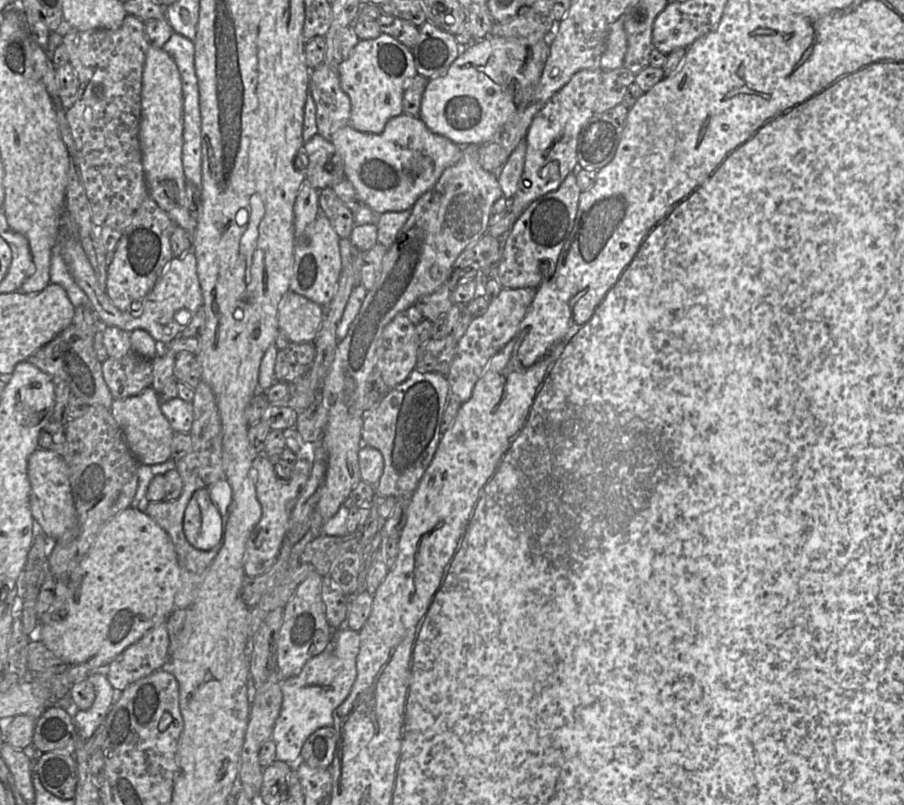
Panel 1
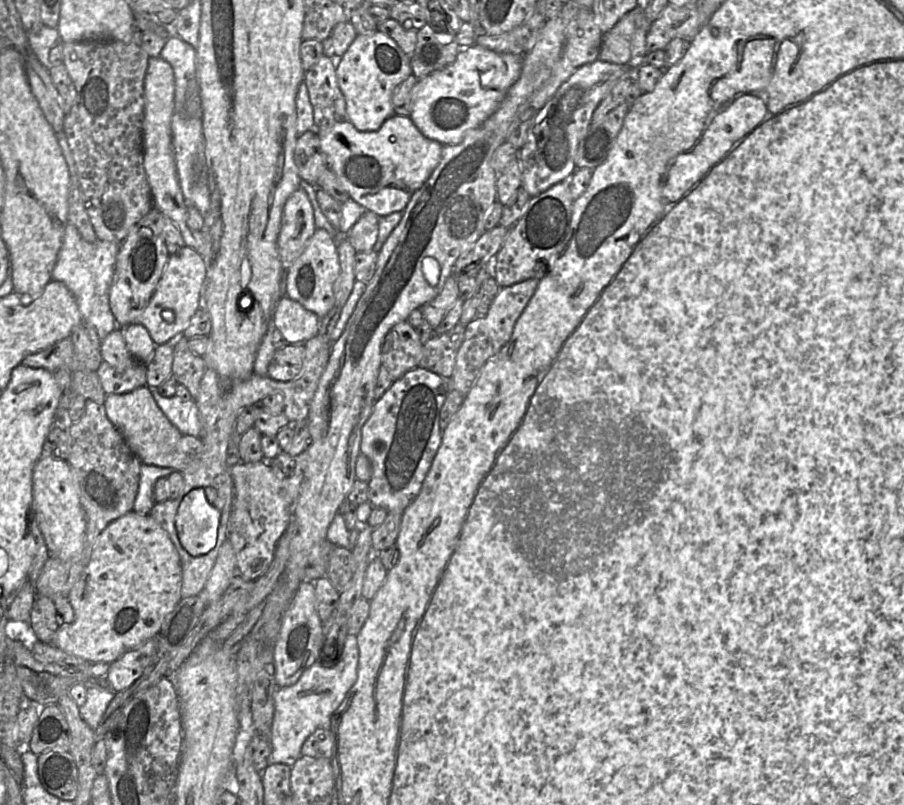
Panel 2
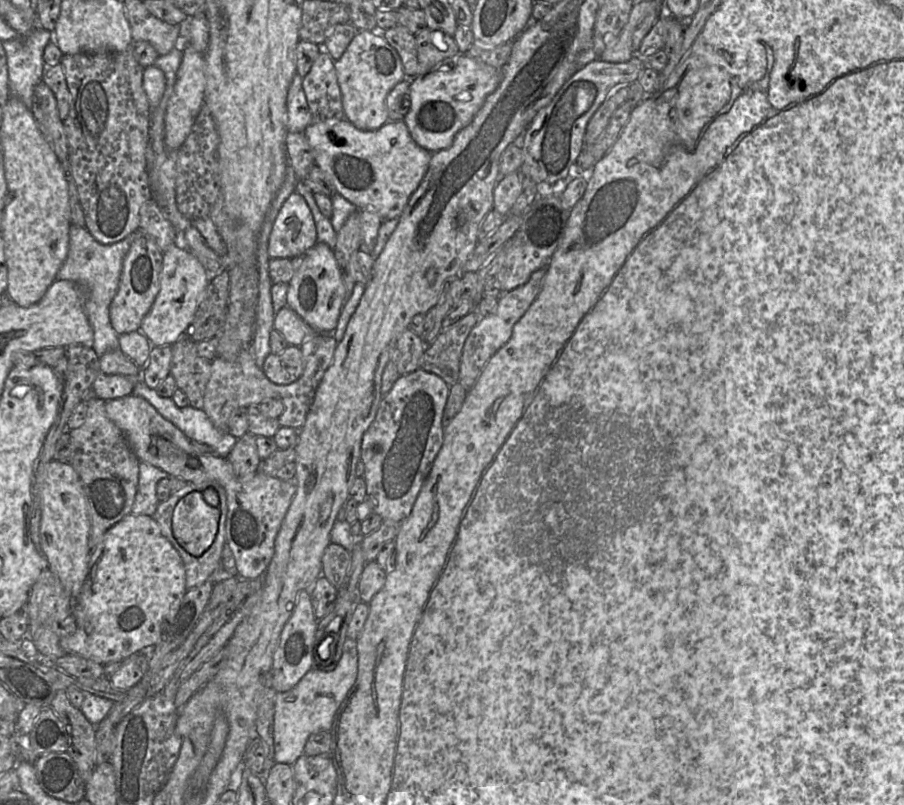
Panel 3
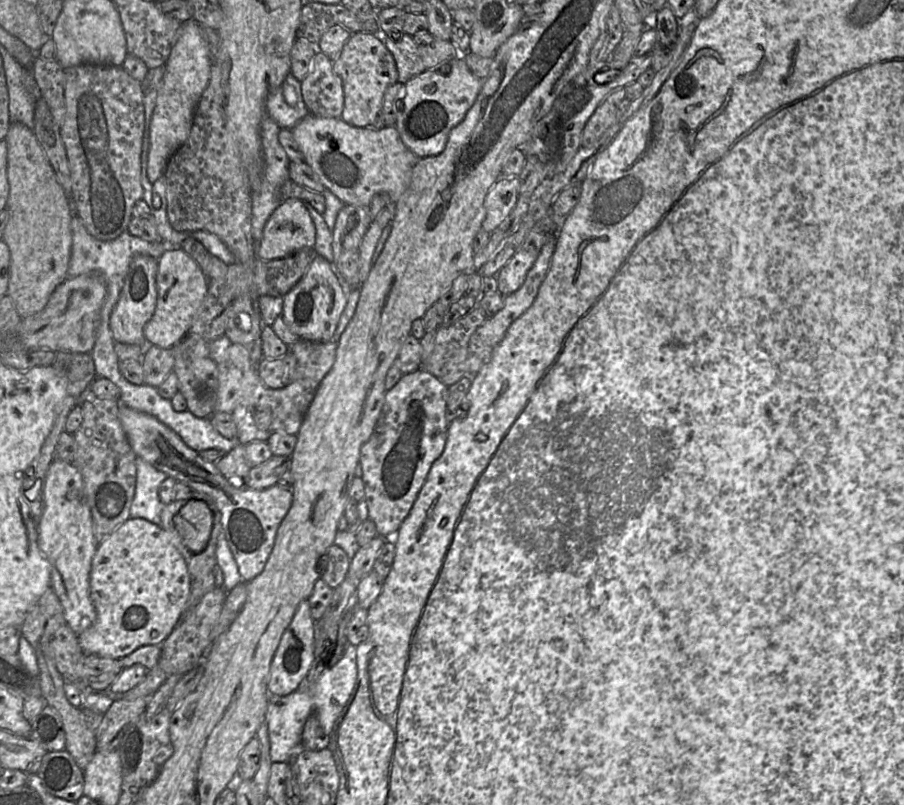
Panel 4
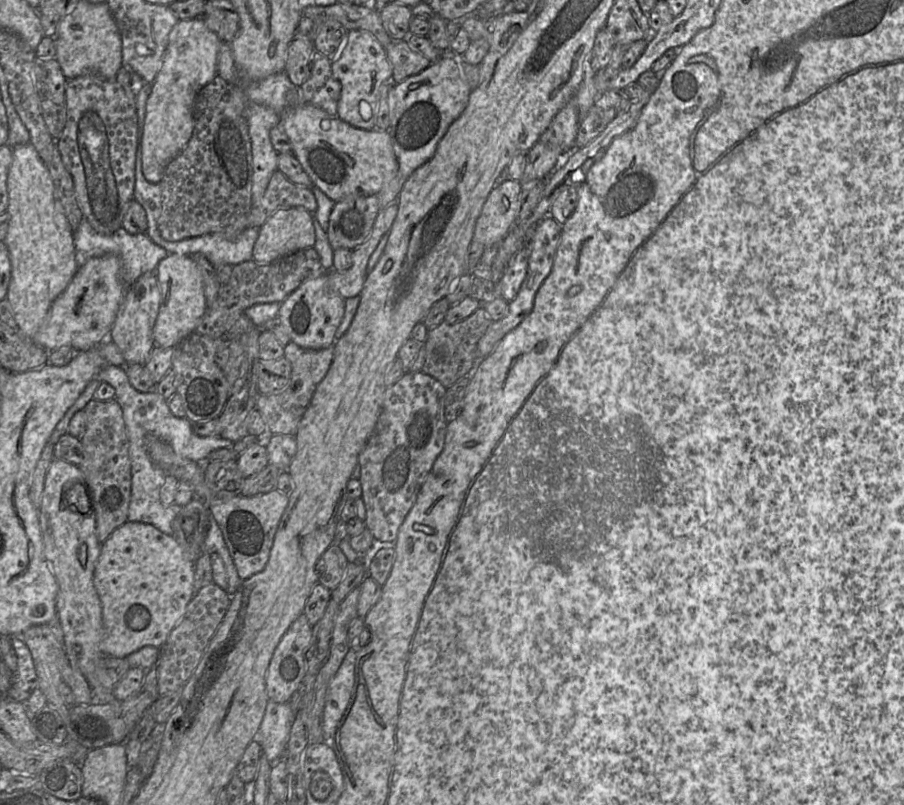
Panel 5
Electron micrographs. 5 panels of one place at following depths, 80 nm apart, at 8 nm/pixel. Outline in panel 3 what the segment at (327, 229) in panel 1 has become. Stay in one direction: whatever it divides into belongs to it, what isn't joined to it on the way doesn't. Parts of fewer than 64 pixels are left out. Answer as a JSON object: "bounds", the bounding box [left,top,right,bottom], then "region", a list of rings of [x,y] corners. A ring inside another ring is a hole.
{"bounds":[286,242,345,334],"region":[[[317,242],[304,254],[302,264],[288,283],[286,305],[317,333],[333,334],[345,303],[345,294],[345,284],[335,259],[334,249],[325,243]]]}

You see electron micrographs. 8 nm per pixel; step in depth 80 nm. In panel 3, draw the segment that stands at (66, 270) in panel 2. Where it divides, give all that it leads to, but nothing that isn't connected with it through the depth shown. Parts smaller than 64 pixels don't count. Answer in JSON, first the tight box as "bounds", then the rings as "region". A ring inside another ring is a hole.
{"bounds":[56,224,133,358],"region":[[[71,224],[68,255],[56,275],[57,280],[69,280],[85,289],[84,310],[94,333],[92,348],[98,358],[108,351],[119,349],[118,334],[110,321],[110,304],[117,293],[123,260],[130,249],[133,236],[113,244],[98,242],[84,226]]]}

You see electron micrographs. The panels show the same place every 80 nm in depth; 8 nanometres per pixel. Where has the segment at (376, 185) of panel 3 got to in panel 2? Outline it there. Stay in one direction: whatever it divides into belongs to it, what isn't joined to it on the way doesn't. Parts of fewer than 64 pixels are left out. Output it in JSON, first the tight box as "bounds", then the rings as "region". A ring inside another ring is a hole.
{"bounds":[316,114,443,217],"region":[[[394,114],[376,131],[359,131],[349,121],[316,130],[321,148],[327,156],[328,166],[335,173],[351,199],[379,217],[403,212],[412,195],[430,177],[441,159],[443,145],[425,137],[410,117]]]}

